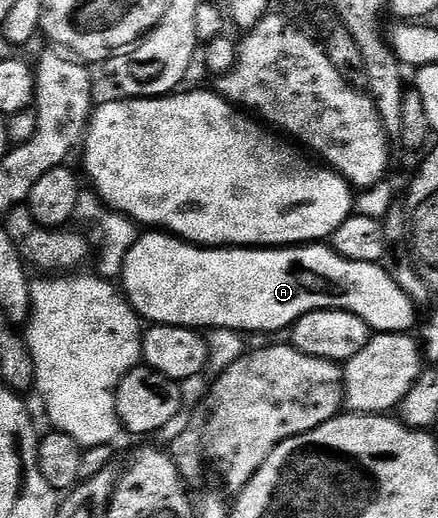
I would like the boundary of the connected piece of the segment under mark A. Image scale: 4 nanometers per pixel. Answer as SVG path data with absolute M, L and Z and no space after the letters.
M148 231L137 236L126 255L122 292L145 322L186 325L197 331L245 329L248 333L287 330L302 315L319 309L341 309L358 315L376 333L408 333L416 321L417 306L390 279L383 264L351 261L324 243L295 247L201 247L170 233Z

